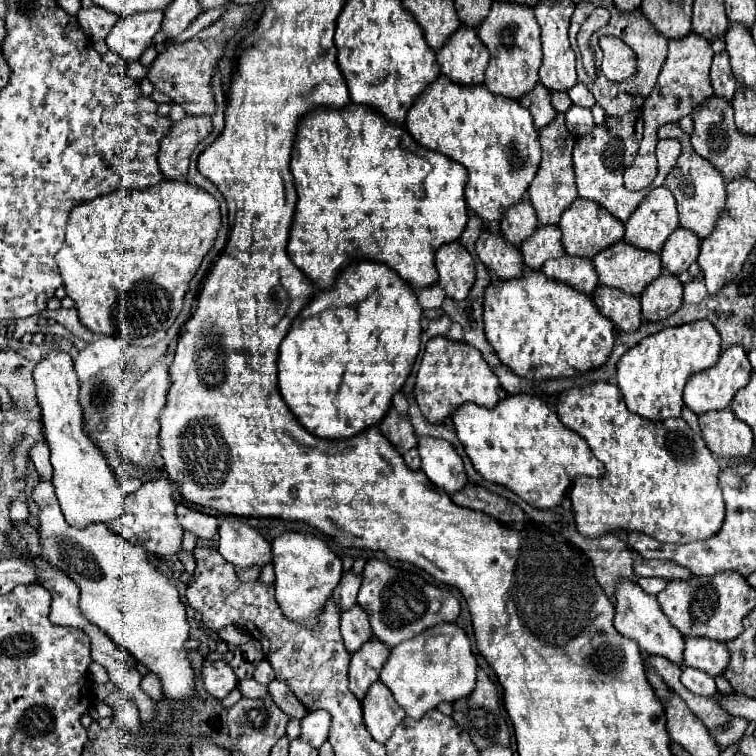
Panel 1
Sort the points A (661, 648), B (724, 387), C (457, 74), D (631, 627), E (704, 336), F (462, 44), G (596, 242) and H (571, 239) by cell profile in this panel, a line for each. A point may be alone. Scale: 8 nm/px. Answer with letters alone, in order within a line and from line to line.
A D
B
C F
E
G H

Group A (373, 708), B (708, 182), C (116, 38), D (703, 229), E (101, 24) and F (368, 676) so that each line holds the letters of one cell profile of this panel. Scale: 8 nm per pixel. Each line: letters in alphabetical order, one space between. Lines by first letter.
A
B D
C
E
F

